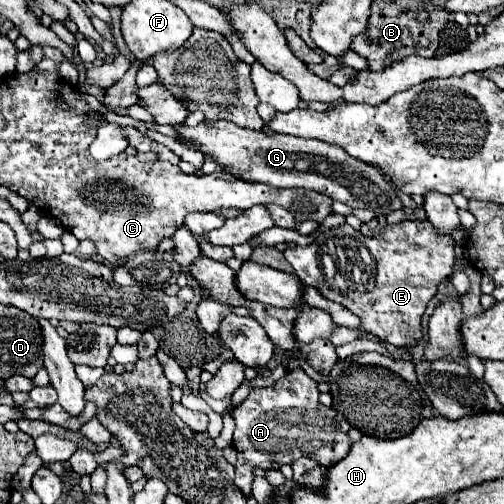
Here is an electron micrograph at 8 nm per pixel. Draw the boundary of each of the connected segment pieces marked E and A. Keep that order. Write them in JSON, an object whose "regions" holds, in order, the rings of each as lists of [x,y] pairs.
{"regions":[[[[429,220],[387,224],[381,234],[371,238],[349,224],[341,224],[323,234],[327,234],[327,262],[321,260],[319,240],[283,252],[299,280],[359,316],[365,332],[393,346],[415,346],[421,340],[421,316],[427,302],[435,296],[437,286],[453,274],[455,240],[449,234],[439,234]]],[[[301,368],[291,370],[271,388],[255,388],[245,402],[233,408],[235,432],[233,448],[237,450],[235,486],[249,496],[255,468],[277,470],[283,464],[293,464],[301,456],[313,458],[321,468],[329,468],[343,460],[351,448],[347,434],[339,430],[333,408],[319,402],[317,382],[311,380]]]]}

